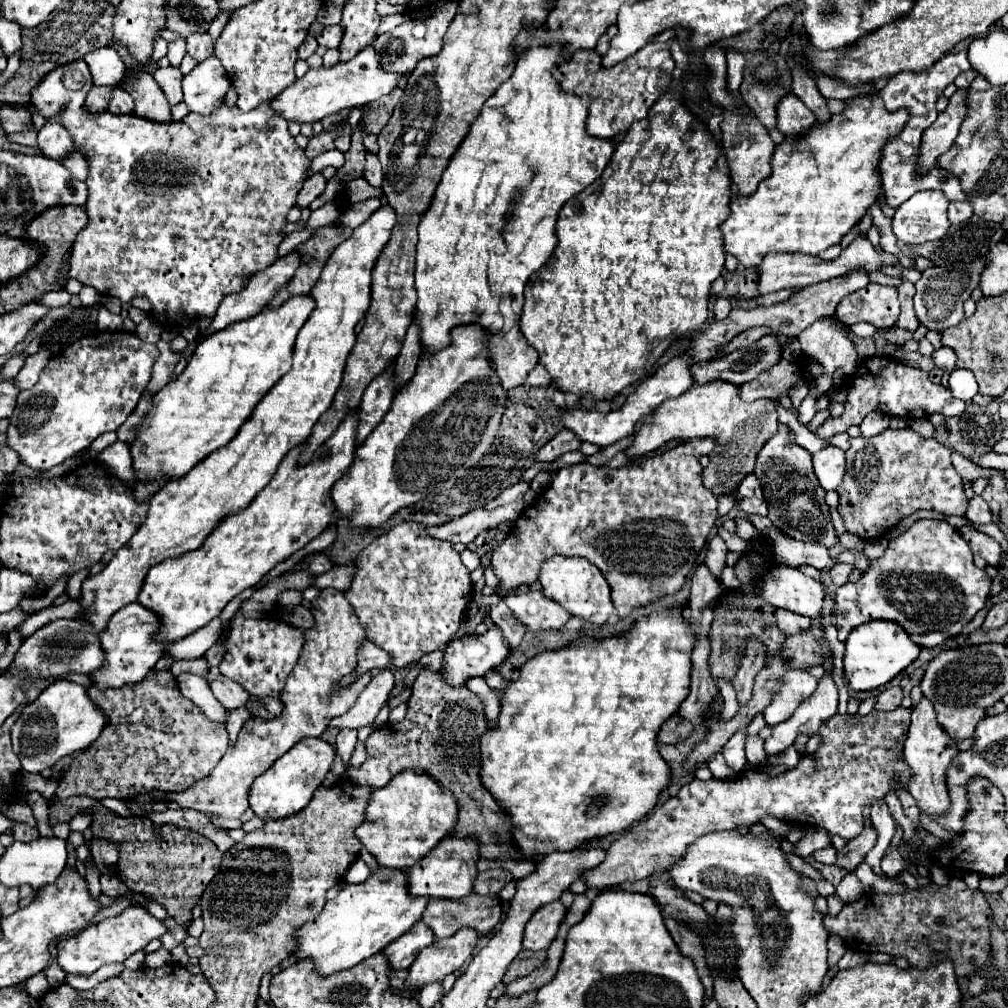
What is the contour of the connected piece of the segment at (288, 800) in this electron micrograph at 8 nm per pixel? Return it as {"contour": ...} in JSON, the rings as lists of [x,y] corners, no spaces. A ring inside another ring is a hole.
{"contour":[[[307,737],[297,741],[283,757],[279,757],[271,765],[271,769],[267,769],[267,773],[255,779],[255,785],[251,785],[251,795],[249,795],[251,809],[265,821],[297,813],[297,809],[303,809],[311,801],[313,791],[323,783],[325,775],[331,771],[333,759],[335,759],[335,749],[331,743],[319,737],[315,739]]]}

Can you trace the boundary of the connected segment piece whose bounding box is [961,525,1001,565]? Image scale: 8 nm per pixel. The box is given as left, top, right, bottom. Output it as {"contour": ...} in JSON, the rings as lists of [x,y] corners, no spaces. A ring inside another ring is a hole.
{"contour":[[[965,525],[961,529],[961,535],[963,539],[967,541],[967,545],[971,547],[973,555],[979,555],[983,557],[989,565],[997,565],[999,563],[999,557],[1001,557],[1001,547],[995,539],[991,539],[989,535],[973,529],[971,525]]]}

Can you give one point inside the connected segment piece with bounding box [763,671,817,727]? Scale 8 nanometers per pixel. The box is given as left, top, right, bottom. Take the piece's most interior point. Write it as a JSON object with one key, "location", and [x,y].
{"location":[798,685]}

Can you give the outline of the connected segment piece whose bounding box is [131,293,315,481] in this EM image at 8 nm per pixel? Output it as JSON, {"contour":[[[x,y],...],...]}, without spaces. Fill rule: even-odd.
{"contour":[[[311,293],[295,295],[279,307],[267,305],[257,315],[207,335],[193,351],[185,371],[153,397],[155,407],[147,425],[131,443],[137,479],[151,481],[161,475],[179,479],[199,459],[227,445],[263,395],[291,369],[295,337],[313,307]]]}

